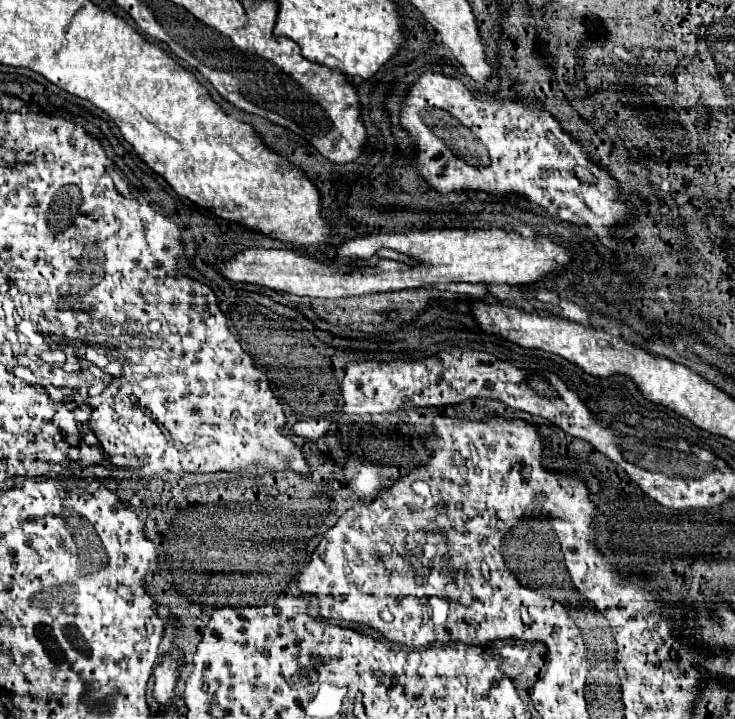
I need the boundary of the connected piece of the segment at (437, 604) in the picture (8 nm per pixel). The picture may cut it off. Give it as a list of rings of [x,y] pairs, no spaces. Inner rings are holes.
[[[430,598],[430,606],[433,606],[431,623],[444,623],[444,617],[448,615],[449,602],[442,598]]]

